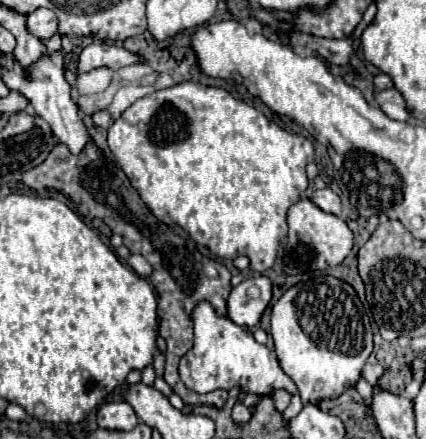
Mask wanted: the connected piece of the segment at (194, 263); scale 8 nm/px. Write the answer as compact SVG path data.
M89 141L79 155L73 155L67 149L67 145L59 143L51 151L51 155L45 159L45 163L41 163L37 169L39 169L37 183L41 187L53 187L53 189L69 195L77 203L77 209L83 217L89 215L91 219L95 219L95 217L103 219L111 227L113 233L123 237L123 245L129 247L131 253L143 255L153 265L153 275L149 279L151 279L151 285L155 287L157 297L159 297L157 313L163 319L161 327L159 327L159 335L167 341L167 363L165 363L163 379L169 383L173 393L177 393L185 401L185 405L223 407L227 401L225 389L211 391L209 395L199 395L195 391L189 391L179 379L177 365L179 365L179 359L185 355L185 351L189 351L189 347L193 345L191 313L195 311L197 303L209 301L213 305L213 309L217 311L217 315L221 315L221 317L227 315L231 273L223 265L217 265L219 275L205 277L205 273L203 273L205 259L199 257L197 247L193 245L193 239L187 239L187 235L185 233L181 235L181 231L177 231L177 229L157 223L157 217L153 217L149 213L149 209L143 205L137 189L129 183L129 179L125 177L121 167L117 167L115 161L107 159L103 155L103 151L95 145L95 141Z

